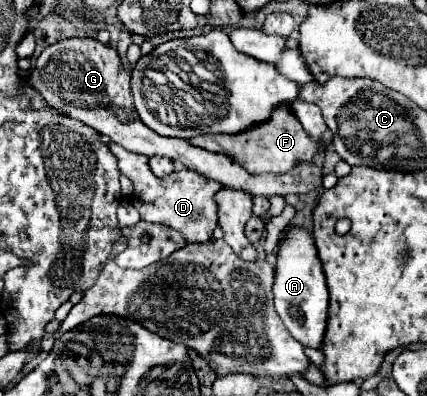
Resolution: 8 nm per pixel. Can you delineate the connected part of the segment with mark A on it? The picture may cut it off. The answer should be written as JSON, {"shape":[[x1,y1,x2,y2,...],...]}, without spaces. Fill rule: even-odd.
{"shape":[[292,226,280,238,272,294,274,294,274,308,282,318,284,326,288,328,288,332,302,346,320,348,326,332,326,318,328,318,328,288,326,288,326,276,314,240,310,232,302,226]]}

